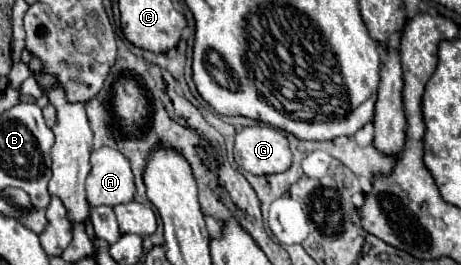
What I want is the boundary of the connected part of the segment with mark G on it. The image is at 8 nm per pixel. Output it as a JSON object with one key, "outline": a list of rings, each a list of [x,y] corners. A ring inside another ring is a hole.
{"outline":[[[250,125],[236,133],[234,159],[254,175],[282,173],[292,163],[288,139],[270,125]]]}

